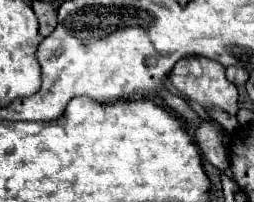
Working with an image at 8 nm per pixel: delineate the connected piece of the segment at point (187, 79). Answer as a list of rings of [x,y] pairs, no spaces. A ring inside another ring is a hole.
[[[200,56],[180,60],[170,72],[174,88],[202,106],[220,108],[228,114],[238,112],[238,90],[224,76],[224,66]]]

